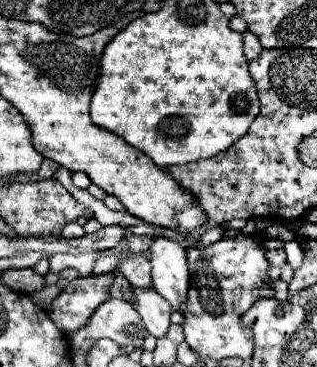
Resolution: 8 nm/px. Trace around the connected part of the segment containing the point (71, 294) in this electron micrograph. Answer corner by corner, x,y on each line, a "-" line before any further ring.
87,275
73,279
49,307
49,317
63,331
71,333
87,323
91,313
109,299
115,275

